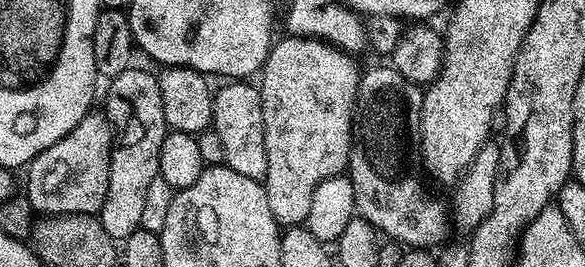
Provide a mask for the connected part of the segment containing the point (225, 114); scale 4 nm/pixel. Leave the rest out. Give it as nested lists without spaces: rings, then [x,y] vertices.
[[[227,82],[223,89],[216,91],[211,105],[211,127],[220,136],[225,149],[223,163],[237,170],[237,174],[245,174],[245,178],[266,181],[269,170],[269,158],[265,154],[265,114],[258,87],[251,82]]]

